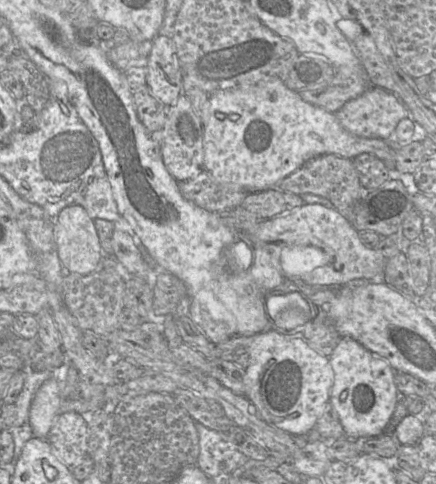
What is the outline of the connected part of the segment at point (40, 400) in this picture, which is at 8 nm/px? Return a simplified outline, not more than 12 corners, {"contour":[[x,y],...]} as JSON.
{"contour":[[60,384],[37,390],[29,410],[36,438],[46,439],[60,413]]}

